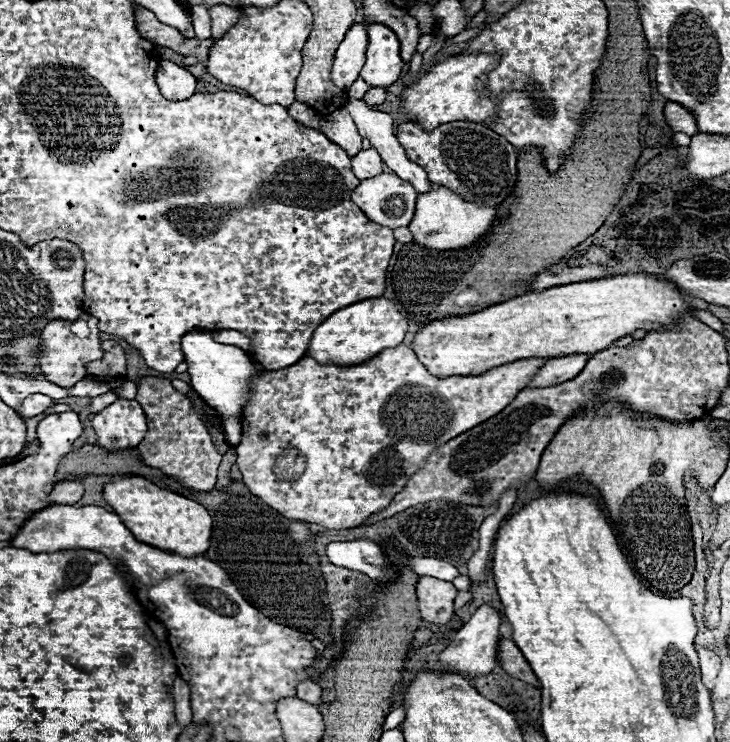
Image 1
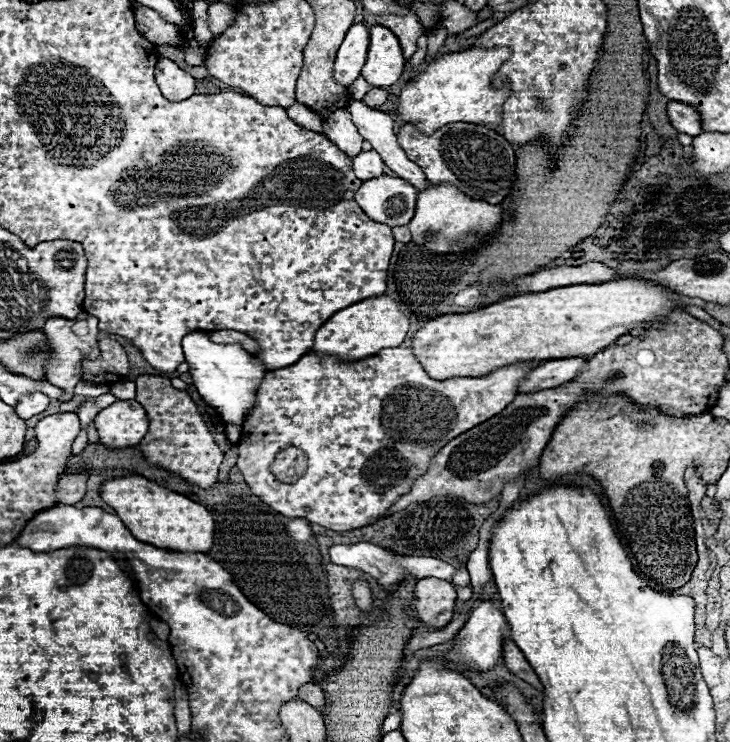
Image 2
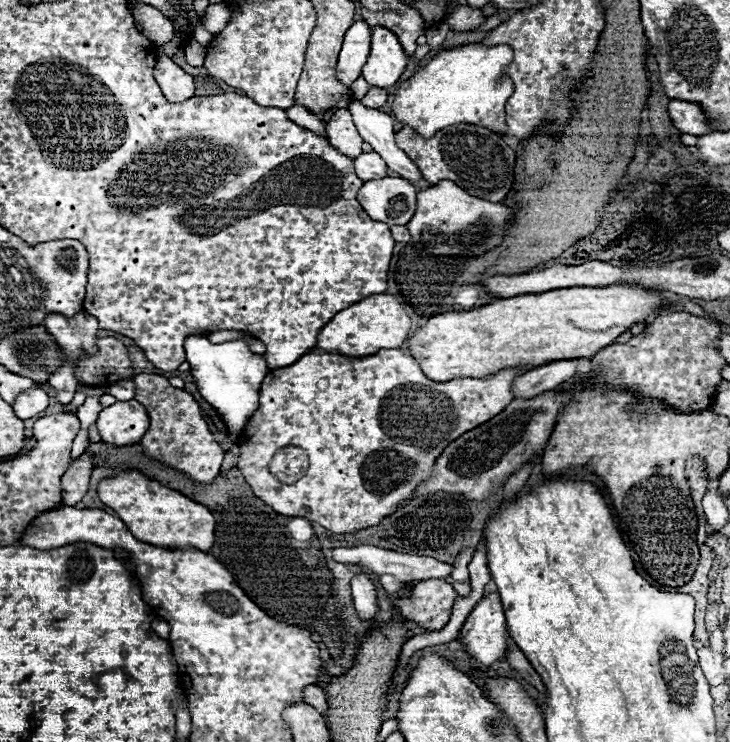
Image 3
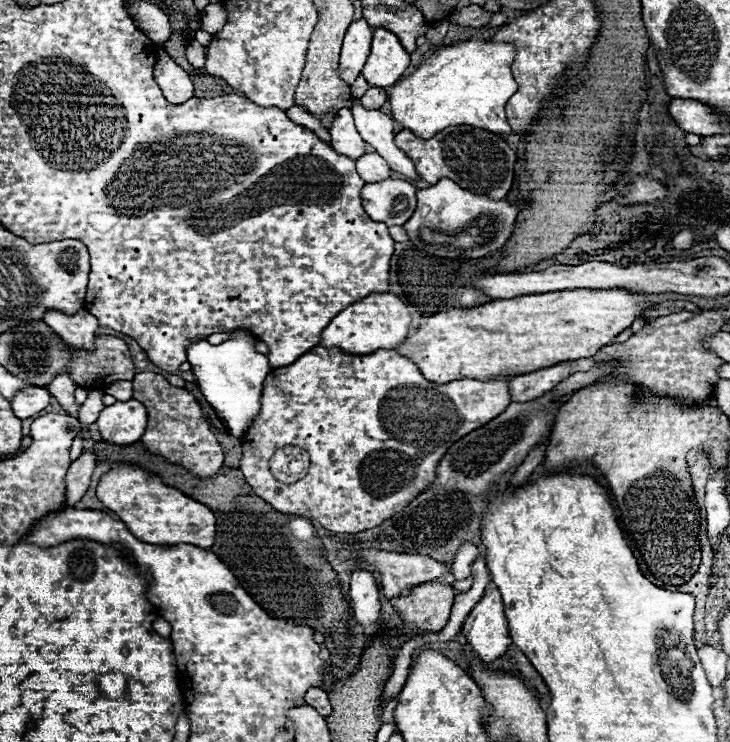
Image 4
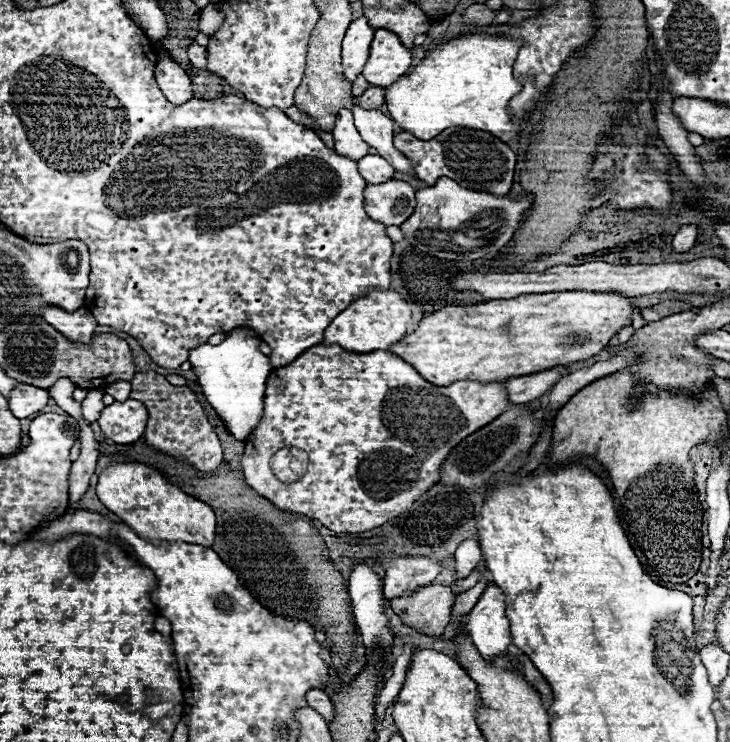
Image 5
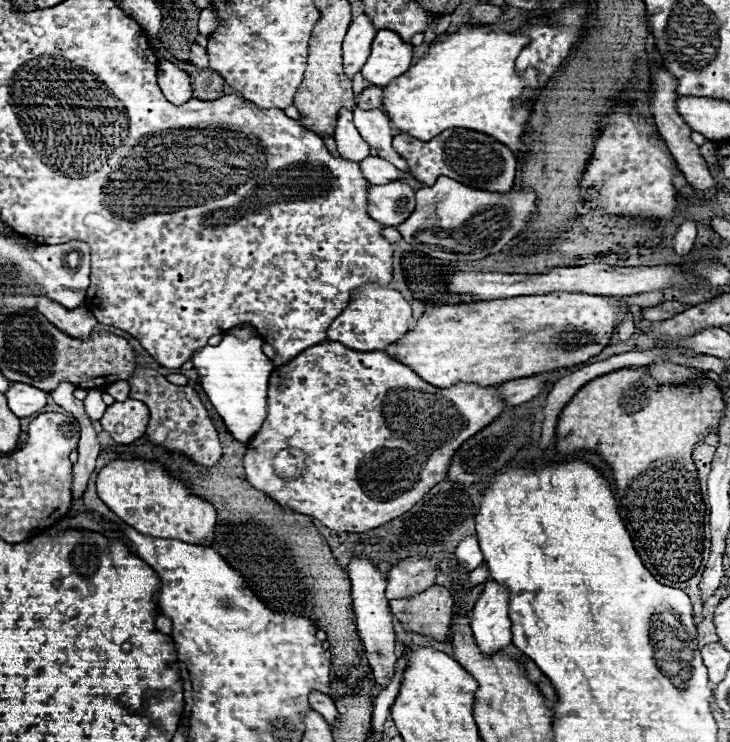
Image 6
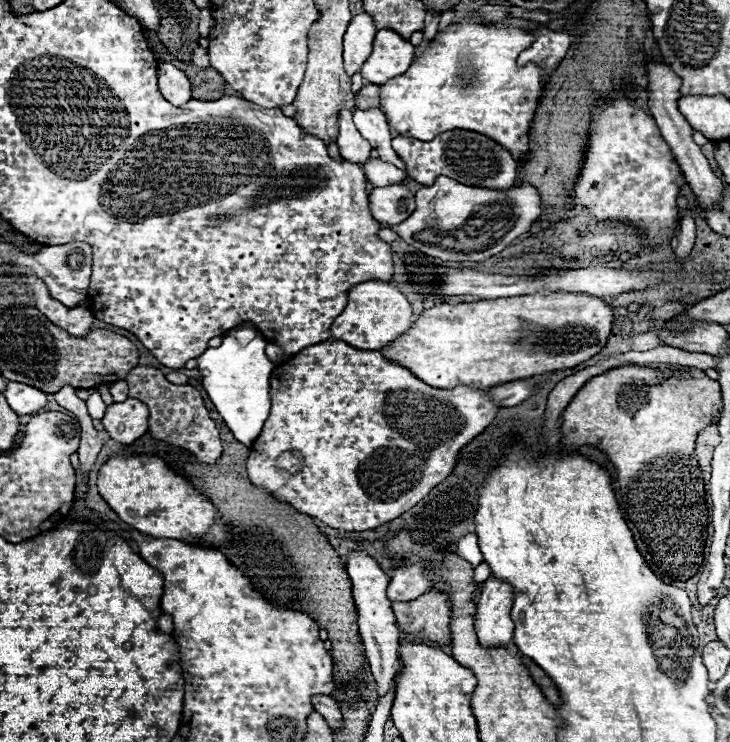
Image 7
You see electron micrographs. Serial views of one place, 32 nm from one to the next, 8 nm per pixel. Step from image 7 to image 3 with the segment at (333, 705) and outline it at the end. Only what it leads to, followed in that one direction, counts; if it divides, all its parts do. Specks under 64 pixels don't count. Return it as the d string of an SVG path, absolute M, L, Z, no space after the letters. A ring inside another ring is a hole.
M314 684L306 686L304 692L302 692L302 700L306 704L314 706L320 714L326 714L326 694L324 694L324 690L320 686L314 686Z

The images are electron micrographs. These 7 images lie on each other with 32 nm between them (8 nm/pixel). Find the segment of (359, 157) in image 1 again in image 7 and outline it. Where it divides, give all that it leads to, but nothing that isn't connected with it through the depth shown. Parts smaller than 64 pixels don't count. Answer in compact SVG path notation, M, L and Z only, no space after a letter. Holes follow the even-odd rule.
M370 158L362 164L364 168L364 174L368 178L368 182L376 184L376 186L386 186L386 184L398 184L398 182L404 182L406 178L406 172L392 166L392 164L386 164L382 162L380 158Z

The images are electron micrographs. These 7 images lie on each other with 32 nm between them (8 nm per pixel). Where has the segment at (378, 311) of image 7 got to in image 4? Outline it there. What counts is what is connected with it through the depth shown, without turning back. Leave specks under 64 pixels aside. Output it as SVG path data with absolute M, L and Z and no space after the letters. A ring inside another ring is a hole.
M374 292L372 296L366 296L330 320L330 324L322 330L322 348L340 348L346 354L372 354L376 350L390 350L402 344L406 340L410 328L410 312L406 304L390 292Z

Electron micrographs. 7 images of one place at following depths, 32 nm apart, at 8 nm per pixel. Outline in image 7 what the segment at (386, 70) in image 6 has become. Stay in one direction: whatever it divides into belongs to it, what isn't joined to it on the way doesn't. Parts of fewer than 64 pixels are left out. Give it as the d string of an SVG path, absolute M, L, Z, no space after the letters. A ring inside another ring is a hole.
M378 30L374 50L364 62L360 74L370 84L386 84L386 80L404 74L414 58L414 46L394 30Z

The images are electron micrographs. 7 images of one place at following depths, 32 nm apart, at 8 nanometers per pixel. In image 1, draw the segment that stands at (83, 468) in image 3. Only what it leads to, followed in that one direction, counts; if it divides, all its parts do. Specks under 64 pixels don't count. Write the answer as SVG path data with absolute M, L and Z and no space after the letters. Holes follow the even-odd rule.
M64 480L60 484L54 486L54 490L50 492L50 504L76 504L84 494L84 484L82 480Z

